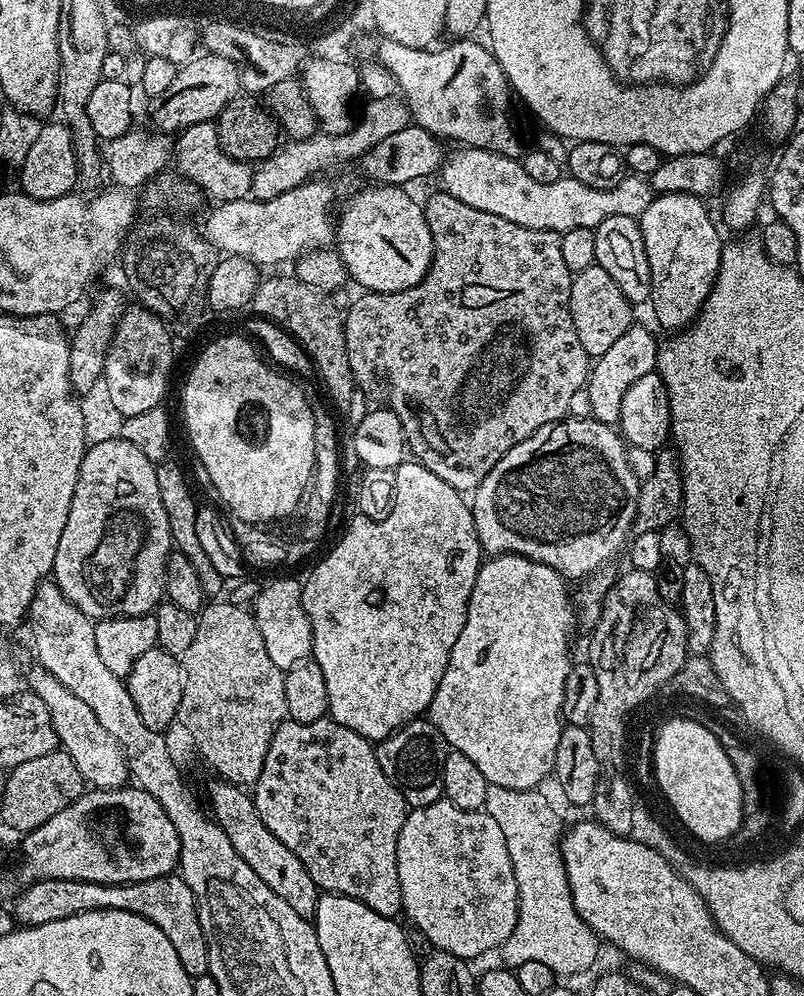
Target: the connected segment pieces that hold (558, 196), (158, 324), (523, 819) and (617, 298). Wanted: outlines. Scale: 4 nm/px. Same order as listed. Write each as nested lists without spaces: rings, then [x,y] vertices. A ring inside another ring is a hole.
[[[460,146],[457,152],[445,159],[439,173],[443,191],[449,192],[458,202],[466,202],[466,206],[474,206],[474,210],[486,210],[486,214],[498,214],[498,218],[506,218],[506,222],[518,222],[518,226],[526,226],[534,230],[550,230],[562,233],[579,228],[596,229],[606,218],[614,218],[618,214],[626,214],[639,218],[646,206],[650,206],[653,198],[652,185],[645,177],[626,174],[618,186],[610,190],[594,190],[594,186],[582,186],[582,182],[571,178],[562,178],[558,182],[534,182],[530,174],[526,174],[523,163],[511,156],[503,156],[490,150]]]
[[[143,306],[135,307],[125,307],[119,322],[116,323],[116,329],[108,347],[108,357],[106,358],[103,375],[111,401],[114,402],[115,409],[124,418],[163,405],[165,403],[164,395],[168,392],[168,379],[172,376],[173,333],[170,331],[168,325],[164,321],[159,320],[149,308]]]
[[[489,784],[483,811],[498,822],[502,838],[506,838],[506,850],[510,850],[510,866],[514,866],[514,882],[518,884],[519,914],[514,933],[501,945],[503,965],[515,969],[524,962],[541,962],[549,966],[557,976],[572,976],[590,969],[597,956],[600,939],[589,924],[578,914],[570,894],[569,880],[566,878],[564,860],[560,857],[562,827],[560,816],[552,809],[552,804],[543,796],[543,791],[506,790],[506,786]]]
[[[597,263],[573,275],[568,309],[574,318],[574,330],[578,330],[578,342],[582,342],[582,350],[586,350],[590,358],[606,354],[606,350],[610,350],[610,346],[614,346],[614,342],[618,342],[634,324],[633,305],[628,303],[626,294],[618,290],[618,282],[614,282],[614,278]]]

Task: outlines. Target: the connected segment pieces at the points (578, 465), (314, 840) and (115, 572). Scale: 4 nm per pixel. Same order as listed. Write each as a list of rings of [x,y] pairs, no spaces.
[[[565,418],[557,423],[542,426],[534,434],[530,434],[530,438],[518,442],[518,446],[510,449],[497,462],[494,470],[490,470],[490,474],[486,474],[486,478],[482,478],[482,482],[477,486],[475,492],[471,493],[470,507],[476,533],[480,539],[481,549],[493,556],[500,556],[504,552],[513,552],[519,556],[530,558],[534,562],[542,562],[546,566],[558,570],[561,576],[569,581],[576,579],[576,581],[579,581],[581,578],[591,575],[592,572],[598,571],[599,568],[607,565],[609,562],[615,561],[614,558],[619,554],[620,547],[622,547],[622,552],[625,545],[629,543],[632,524],[636,518],[636,507],[638,506],[638,496],[642,481],[636,476],[636,472],[631,468],[631,464],[628,461],[629,449],[629,445],[624,437],[620,435],[613,425],[603,424],[591,418]]]
[[[285,718],[278,730],[274,730],[274,738],[270,738],[270,750],[266,750],[266,762],[262,774],[258,774],[251,797],[266,830],[270,830],[286,850],[298,854],[321,893],[349,896],[370,906],[374,914],[393,918],[401,915],[398,834],[410,809],[390,778],[382,774],[373,741],[331,718],[318,722]]]
[[[121,438],[92,444],[84,455],[66,530],[62,530],[58,554],[54,554],[51,575],[62,594],[93,621],[115,616],[147,616],[165,599],[166,562],[173,550],[170,518],[166,518],[162,497],[158,495],[156,464],[137,446]]]

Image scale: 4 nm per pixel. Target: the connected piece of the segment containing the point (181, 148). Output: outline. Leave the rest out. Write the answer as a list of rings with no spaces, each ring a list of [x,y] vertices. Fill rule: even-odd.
[[[211,120],[206,122],[198,122],[194,126],[185,128],[179,133],[174,140],[174,168],[183,179],[188,183],[196,185],[201,193],[212,199],[216,204],[225,204],[226,202],[234,202],[235,200],[245,199],[253,191],[252,174],[254,171],[253,165],[247,160],[235,160],[230,158],[230,154],[226,154],[226,150],[222,150],[222,142],[218,138],[218,130],[215,123]]]

